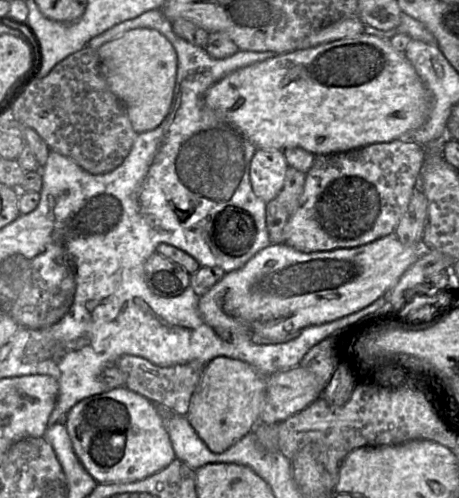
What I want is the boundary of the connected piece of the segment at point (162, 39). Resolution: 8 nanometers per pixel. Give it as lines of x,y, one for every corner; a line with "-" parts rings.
135,28
97,49
110,90
125,106
130,122
140,134
157,128
169,113
177,75
177,54
168,39
155,29

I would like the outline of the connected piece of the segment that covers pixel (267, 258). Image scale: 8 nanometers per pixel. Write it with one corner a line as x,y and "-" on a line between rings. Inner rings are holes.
392,233
366,245
330,251
301,252
283,244
270,244
256,253
242,268
226,273
199,298
198,309
213,329
248,331
265,338
285,338
306,327
323,324
357,312
383,297
404,272
429,249
421,241
403,244

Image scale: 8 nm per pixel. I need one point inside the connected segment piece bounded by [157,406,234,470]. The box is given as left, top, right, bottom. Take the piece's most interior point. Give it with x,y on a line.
188,447

